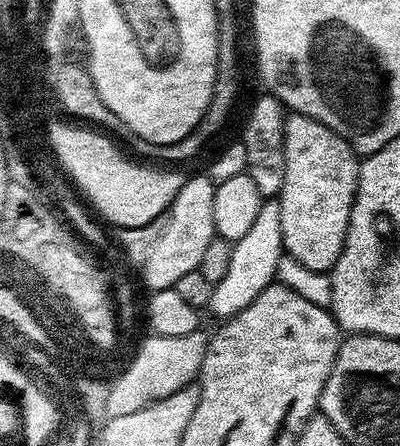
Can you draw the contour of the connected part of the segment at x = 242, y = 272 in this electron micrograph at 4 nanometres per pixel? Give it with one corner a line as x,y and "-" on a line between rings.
276,200
261,201
260,211
254,219
254,228
246,231
242,240
232,243
230,268
226,268
226,276
212,287
210,310
220,320
233,318
246,304
250,304
267,286
273,285
278,268
278,260
285,257
284,241
282,240
282,212

